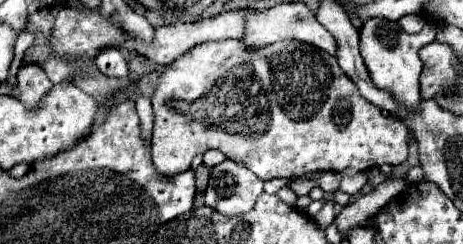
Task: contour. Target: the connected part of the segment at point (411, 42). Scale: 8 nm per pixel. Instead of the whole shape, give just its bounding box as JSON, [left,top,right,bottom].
[360,19,437,109]

